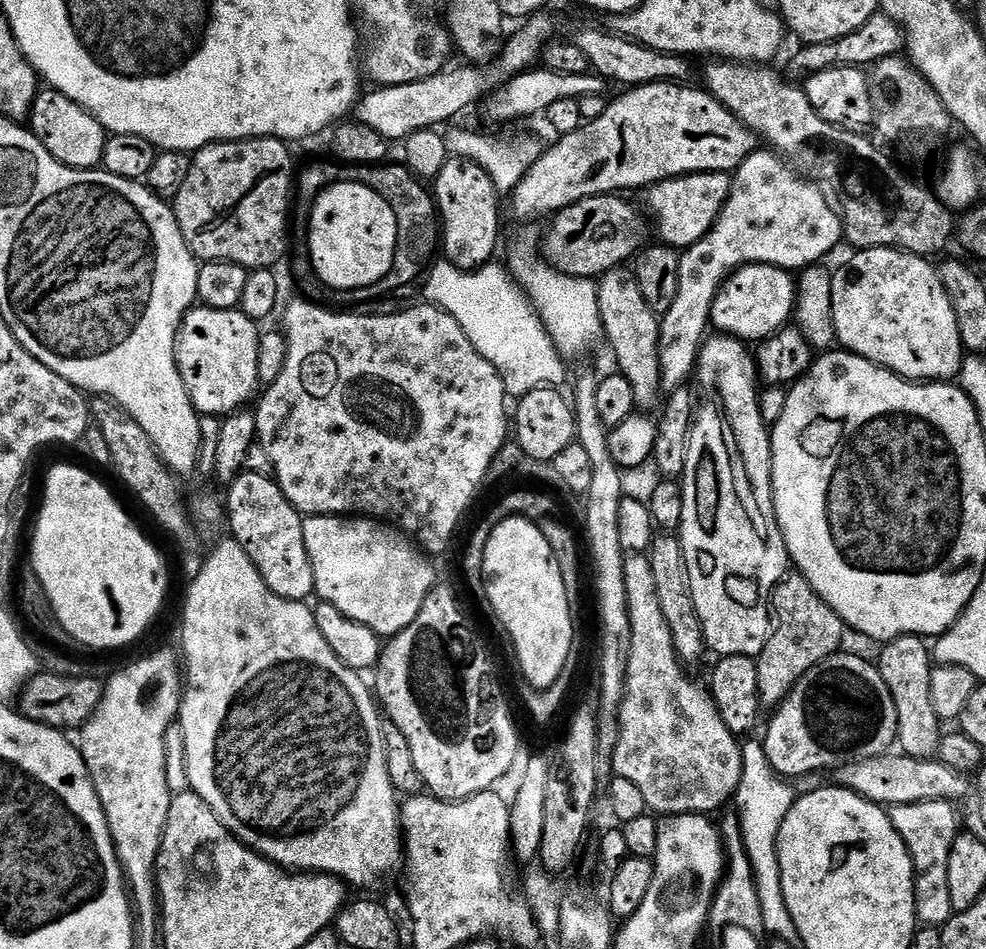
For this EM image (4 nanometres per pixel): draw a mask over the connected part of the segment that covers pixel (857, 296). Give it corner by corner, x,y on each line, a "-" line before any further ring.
899,247
874,248
864,251
857,251
856,257
848,264
845,272
836,272
832,286
832,327
837,341
840,340
845,349
855,352
856,355
866,358
875,364
881,364
883,368
889,368
896,376
901,376
904,380
913,382
948,382
959,377
961,367
966,359
966,349
964,343
960,341
960,331
958,330
958,318
954,314
954,306
946,294
946,290
940,281
940,274
937,265
931,259
917,256
910,251
903,251

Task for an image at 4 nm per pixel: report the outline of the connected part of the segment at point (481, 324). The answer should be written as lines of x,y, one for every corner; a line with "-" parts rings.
440,262
440,265
437,263
427,273
428,285
424,288
423,299
429,304
435,304
443,312
449,312
454,322
462,326
474,350
478,350
478,354
482,354
482,358
486,358
486,362
490,362
498,370
504,383
504,391
509,397
519,398
539,388
560,386
564,380
565,357
561,356
556,349
552,335
540,321
540,315
536,313
535,306
528,299
527,292
516,283
505,265
503,268
502,265
496,263
489,262
483,268
476,269
475,272
462,272
447,262

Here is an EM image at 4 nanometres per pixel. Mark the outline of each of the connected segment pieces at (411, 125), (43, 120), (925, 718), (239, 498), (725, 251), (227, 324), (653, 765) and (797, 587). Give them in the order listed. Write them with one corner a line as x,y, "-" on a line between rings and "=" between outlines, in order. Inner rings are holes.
474,66
452,68
422,81
375,89
361,99
359,121
378,131
390,142
400,142
418,131
427,131
462,113
497,87
496,78
=
44,90
32,103
30,117
32,133
44,141
46,150
67,168
83,168
92,170
101,163
106,143
106,130
93,118
88,109
75,104
70,98
55,90
-
48,91
48,92
47,92
=
899,636
897,640
887,641
880,652
878,667
890,694
896,703
898,710
898,722
900,723
900,735
898,744
903,755
913,756
916,760
930,760
937,755
942,737
942,721
936,712
936,701
932,699
932,670
934,667
934,656
923,639
919,636
=
247,470
227,485
228,504
226,500
226,524
232,527
231,535
246,550
246,554
254,562
254,566
262,574
266,586
274,594
293,602
304,602
311,597
316,590
314,582
314,570
306,550
306,538
304,537
304,520
301,513
296,511
284,496
284,491
276,483
271,475
263,476
=
757,150
742,162
731,181
731,192
716,224
707,234
680,258
680,281
678,298
674,306
660,320
661,389
679,391
697,371
702,345
710,332
712,304
720,287
733,272
745,264
773,264
785,270
803,270
819,265
823,256
828,256
842,240
844,226
837,209
831,208
829,197
819,184
805,178
795,167
789,166
775,151
=
193,307
184,313
184,319
176,338
176,360
180,377
188,397
192,399
197,413
201,417
227,417
245,407
244,404
252,395
257,395
256,388
260,384
259,352
261,333
256,332
257,321
252,320
245,312
239,310
218,310
217,308
=
628,558
624,566
629,605
645,604
652,612
636,612
632,621
638,651
629,656
627,697
621,708
619,740
610,765
616,776
637,786
649,809
657,808
661,817
713,814
739,793
744,779
745,749
740,749
741,741
726,726
709,689
699,688
683,672
655,592
650,560
-
643,588
648,592
640,592
-
648,672
656,680
651,680
=
788,574
776,585
770,608
774,613
774,627
767,644
760,649
756,669
763,703
776,706
791,694
796,683
811,668
841,651
846,625
844,619
812,589
807,578
799,574

